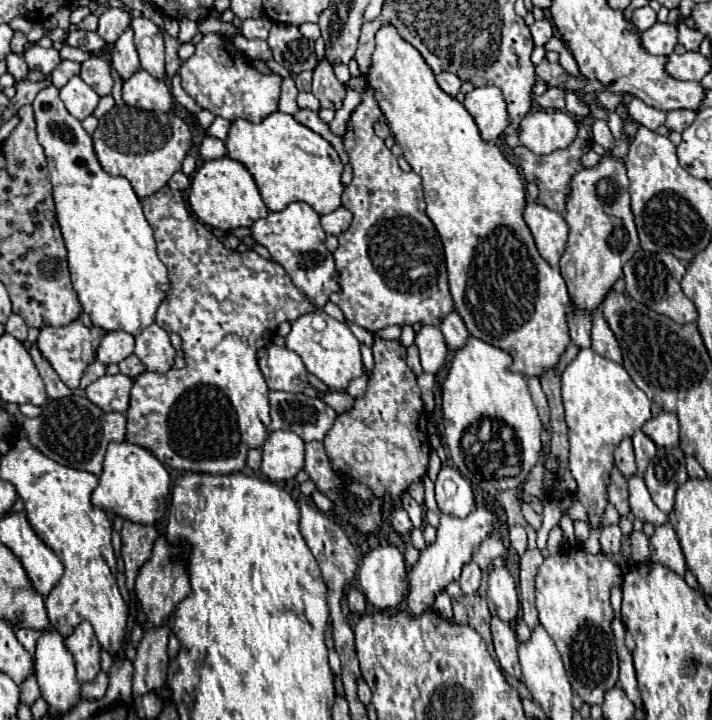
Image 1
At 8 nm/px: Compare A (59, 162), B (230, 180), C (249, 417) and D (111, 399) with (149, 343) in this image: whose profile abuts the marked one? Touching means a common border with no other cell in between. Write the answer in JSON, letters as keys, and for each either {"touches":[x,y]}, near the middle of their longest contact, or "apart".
{"A":{"touches":[144,328]},"B":"apart","C":{"touches":[158,372]},"D":"apart"}

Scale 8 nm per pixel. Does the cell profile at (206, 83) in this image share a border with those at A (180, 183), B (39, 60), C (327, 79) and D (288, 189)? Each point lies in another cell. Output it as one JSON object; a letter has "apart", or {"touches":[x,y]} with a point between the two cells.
{"A":"apart","B":"apart","C":"apart","D":{"touches":[252,120]}}

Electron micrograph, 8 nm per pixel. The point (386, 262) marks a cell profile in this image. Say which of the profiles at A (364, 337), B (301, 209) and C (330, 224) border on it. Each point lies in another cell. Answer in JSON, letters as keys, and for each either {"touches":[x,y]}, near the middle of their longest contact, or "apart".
{"A":{"touches":[360,326]},"B":{"touches":[335,276]},"C":{"touches":[351,219]}}

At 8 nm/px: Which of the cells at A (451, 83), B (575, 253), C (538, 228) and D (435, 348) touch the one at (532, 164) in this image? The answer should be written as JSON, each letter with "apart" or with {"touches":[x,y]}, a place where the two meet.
{"A":"apart","B":{"touches":[570,189]},"C":{"touches":[549,208]},"D":"apart"}

